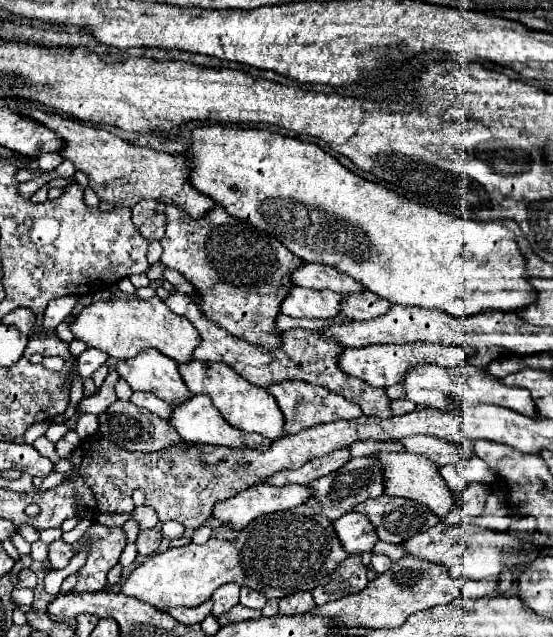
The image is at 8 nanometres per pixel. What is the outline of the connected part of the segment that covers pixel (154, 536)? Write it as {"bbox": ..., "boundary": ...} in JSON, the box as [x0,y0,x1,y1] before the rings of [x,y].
{"bbox":[136,528,162,556],"boundary":[[[150,528],[150,530],[142,530],[138,540],[136,540],[136,546],[138,546],[138,554],[140,556],[152,556],[158,546],[162,542],[162,532],[158,528]]]}

